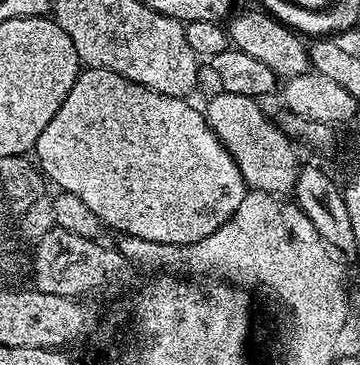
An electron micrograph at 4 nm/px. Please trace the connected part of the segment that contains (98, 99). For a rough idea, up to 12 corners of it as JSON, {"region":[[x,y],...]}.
{"region":[[85,67],[34,149],[101,225],[193,244],[242,206],[182,96]]}

